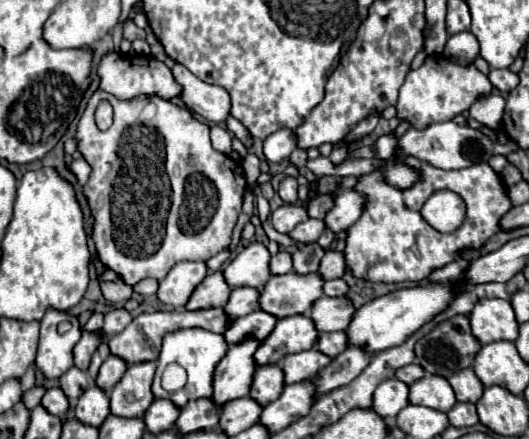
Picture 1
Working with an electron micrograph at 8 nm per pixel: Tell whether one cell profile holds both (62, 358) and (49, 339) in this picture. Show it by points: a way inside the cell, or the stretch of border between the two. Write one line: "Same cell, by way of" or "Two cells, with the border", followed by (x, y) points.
Same cell, by way of (57, 349)

